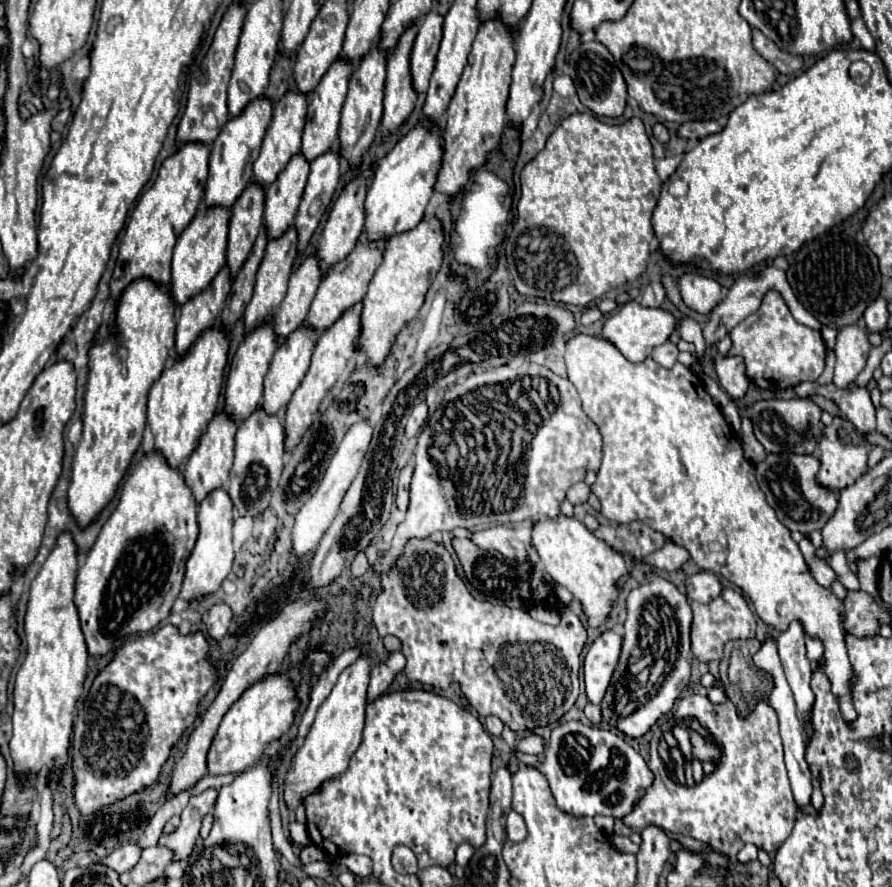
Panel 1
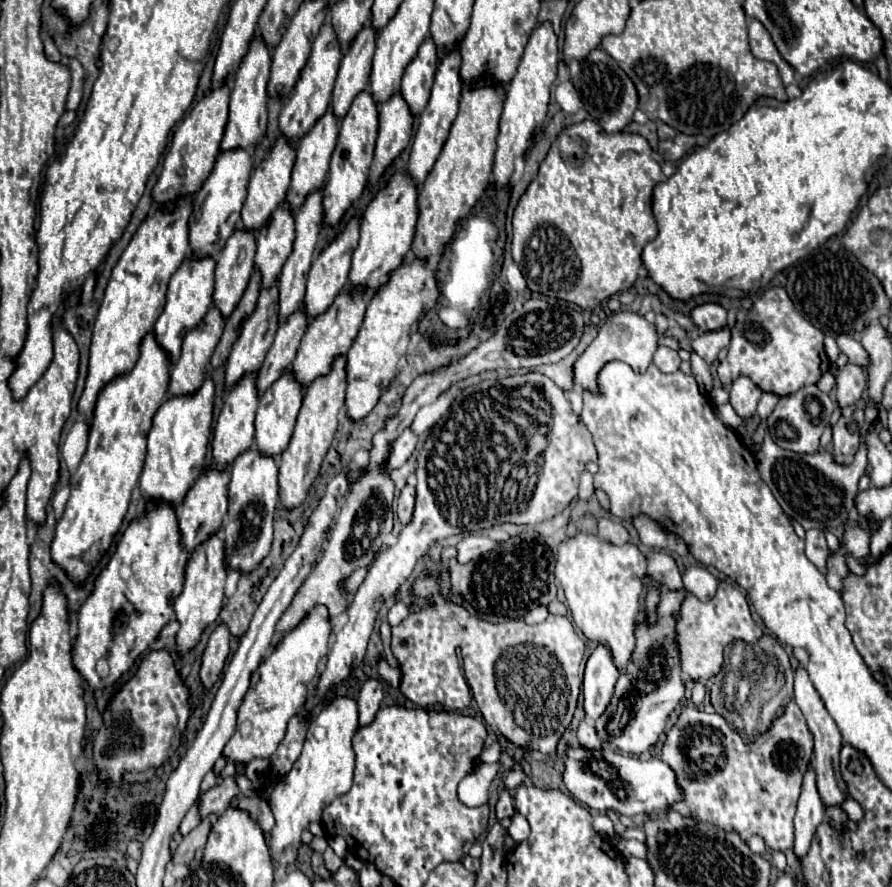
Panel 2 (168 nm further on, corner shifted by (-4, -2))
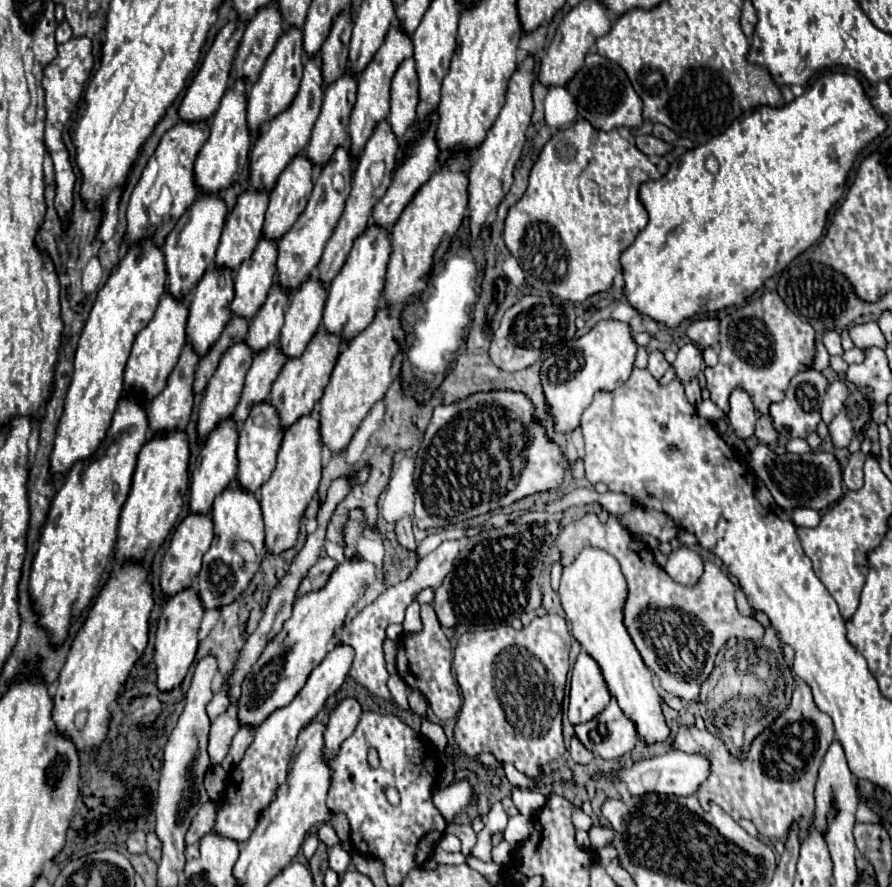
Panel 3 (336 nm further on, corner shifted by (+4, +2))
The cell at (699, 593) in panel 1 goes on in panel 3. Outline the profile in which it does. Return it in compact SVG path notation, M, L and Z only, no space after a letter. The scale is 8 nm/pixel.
M682 545L666 557L664 571L680 585L694 585L704 571L704 563L696 551Z

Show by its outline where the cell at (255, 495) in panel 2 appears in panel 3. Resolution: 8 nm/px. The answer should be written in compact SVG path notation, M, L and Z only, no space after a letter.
M238 485L226 487L212 507L214 539L204 553L204 563L196 579L196 591L204 609L222 609L244 593L264 557L264 521L258 499Z

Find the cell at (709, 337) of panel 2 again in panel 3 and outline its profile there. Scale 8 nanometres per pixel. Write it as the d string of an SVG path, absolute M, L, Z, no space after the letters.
M688 343L680 347L676 363L672 363L676 377L682 381L682 385L688 385L692 377L696 377L702 371L702 355L700 349L694 343Z

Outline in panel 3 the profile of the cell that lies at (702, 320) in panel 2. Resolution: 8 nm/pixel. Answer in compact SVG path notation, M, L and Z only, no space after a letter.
M702 319L702 321L696 321L688 327L686 335L690 337L690 341L694 345L698 345L700 349L706 349L706 347L714 347L718 345L718 321L716 319Z

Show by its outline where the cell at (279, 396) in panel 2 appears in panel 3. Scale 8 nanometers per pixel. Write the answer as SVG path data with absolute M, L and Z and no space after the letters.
M258 403L252 411L250 417L244 421L242 431L240 431L240 439L238 439L238 449L236 449L236 457L238 457L238 485L244 485L244 489L248 489L248 493L256 493L264 481L268 481L268 477L272 475L274 467L276 467L276 455L282 443L282 429L280 429L280 419L276 409L270 403Z

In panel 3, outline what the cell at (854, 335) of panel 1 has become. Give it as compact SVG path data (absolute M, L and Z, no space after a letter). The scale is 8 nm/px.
M834 381L830 383L826 395L824 395L824 401L822 401L822 407L820 407L820 413L822 413L822 421L826 425L830 425L832 417L836 417L836 413L840 413L840 409L844 407L844 401L848 397L848 389L844 383L840 381Z

